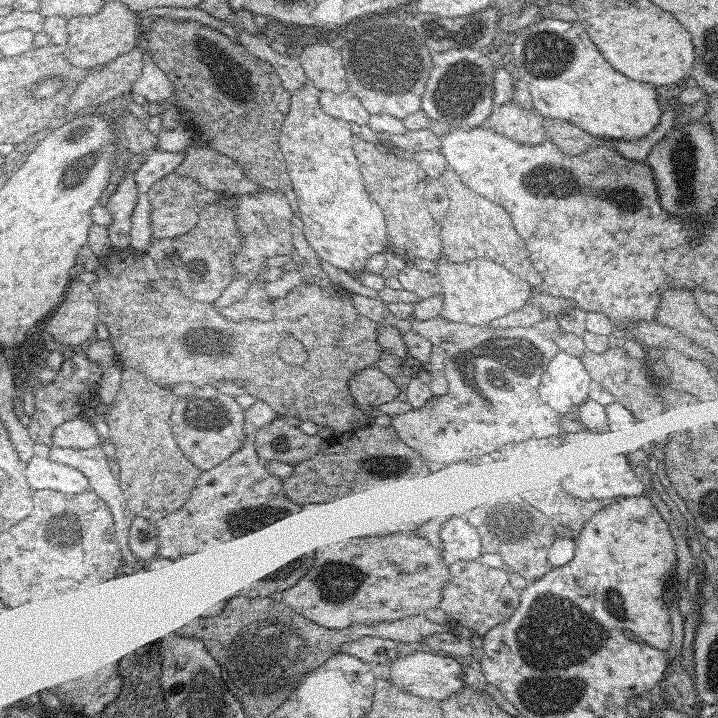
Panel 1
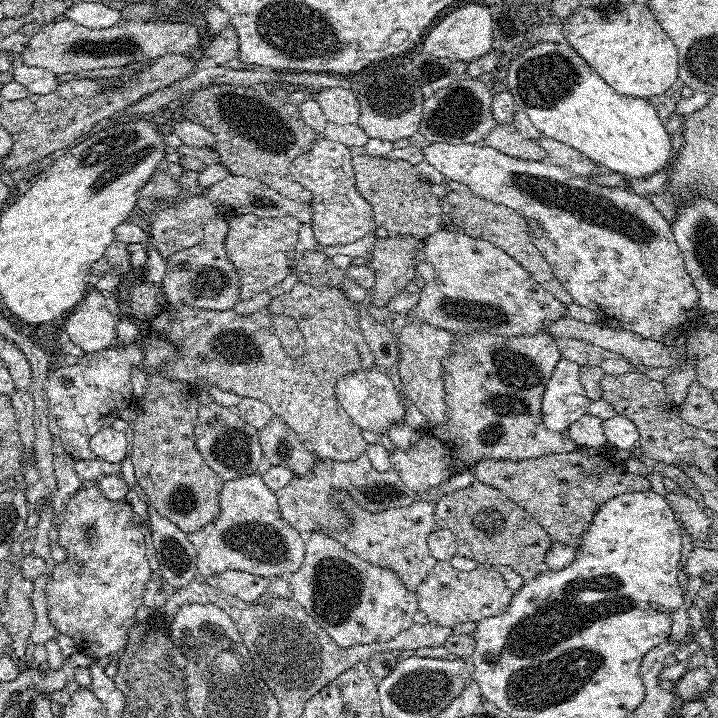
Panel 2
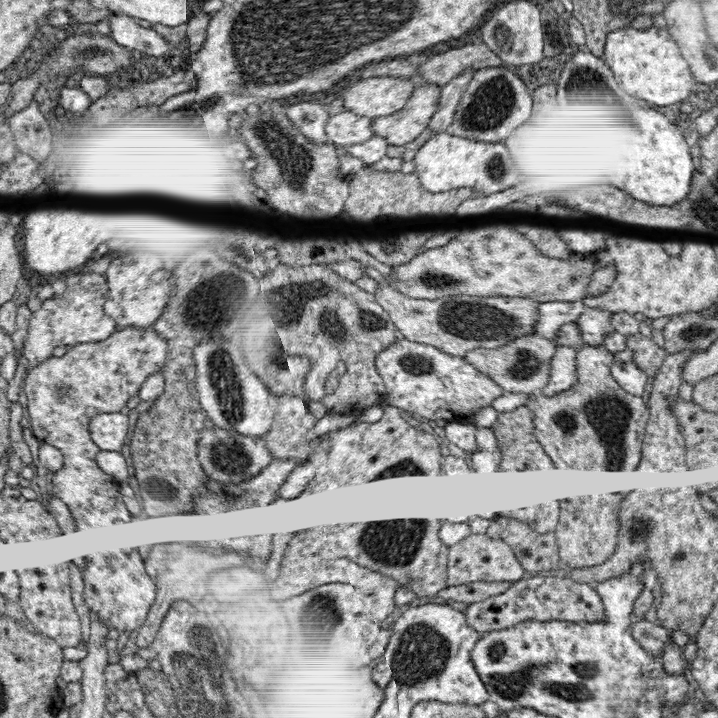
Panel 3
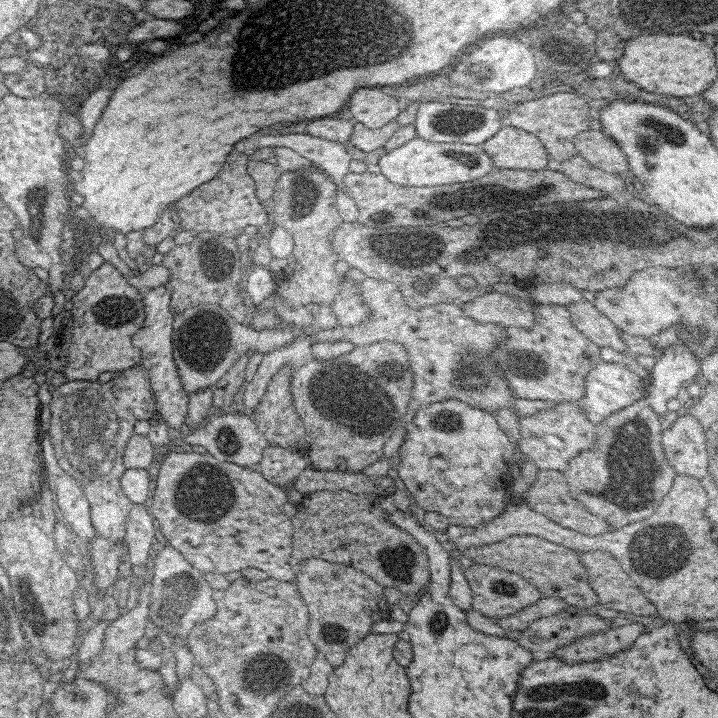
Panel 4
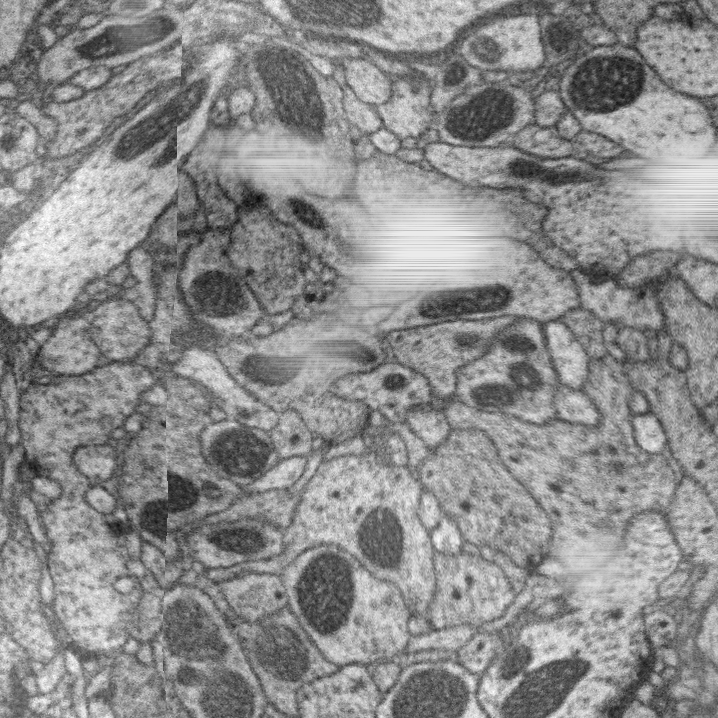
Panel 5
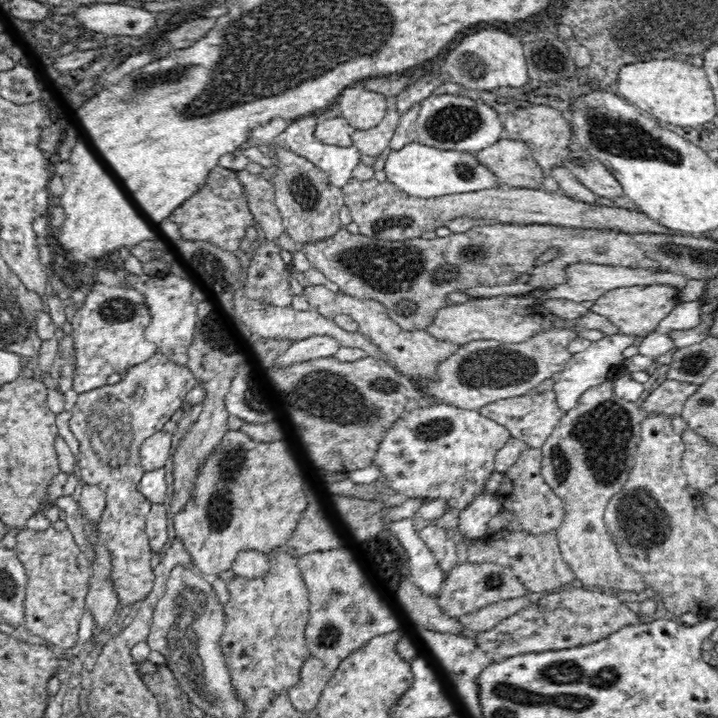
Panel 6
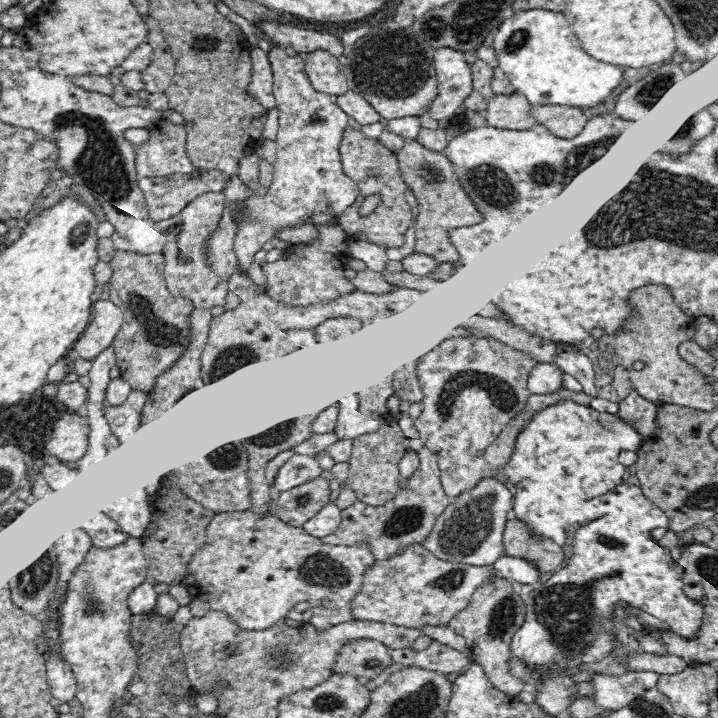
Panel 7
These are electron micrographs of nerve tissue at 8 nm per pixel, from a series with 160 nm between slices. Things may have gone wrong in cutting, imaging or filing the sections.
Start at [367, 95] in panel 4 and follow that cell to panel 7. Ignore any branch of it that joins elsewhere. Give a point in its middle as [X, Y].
[325, 72]

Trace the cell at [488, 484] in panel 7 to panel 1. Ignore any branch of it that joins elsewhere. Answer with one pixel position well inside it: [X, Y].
[461, 540]

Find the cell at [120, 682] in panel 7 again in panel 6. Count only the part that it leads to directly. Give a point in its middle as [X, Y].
[114, 422]

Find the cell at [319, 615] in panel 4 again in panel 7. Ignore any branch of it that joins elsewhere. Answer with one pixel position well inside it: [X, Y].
[414, 589]

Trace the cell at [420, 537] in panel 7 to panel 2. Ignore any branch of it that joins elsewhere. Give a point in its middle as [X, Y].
[311, 505]

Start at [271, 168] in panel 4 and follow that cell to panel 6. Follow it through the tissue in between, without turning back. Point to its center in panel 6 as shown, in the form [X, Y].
[263, 204]

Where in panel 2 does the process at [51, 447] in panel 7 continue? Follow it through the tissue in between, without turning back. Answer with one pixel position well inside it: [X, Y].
[109, 445]

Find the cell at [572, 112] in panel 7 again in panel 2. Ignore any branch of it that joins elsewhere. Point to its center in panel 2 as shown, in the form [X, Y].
[565, 156]

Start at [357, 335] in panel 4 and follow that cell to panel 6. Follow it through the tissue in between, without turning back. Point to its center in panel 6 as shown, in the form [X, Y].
[415, 354]

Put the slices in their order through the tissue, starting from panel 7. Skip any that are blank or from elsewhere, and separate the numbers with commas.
7, 1, 2, 5, 3, 6, 4

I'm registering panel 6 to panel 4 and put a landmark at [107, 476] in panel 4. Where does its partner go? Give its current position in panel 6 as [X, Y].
[133, 481]

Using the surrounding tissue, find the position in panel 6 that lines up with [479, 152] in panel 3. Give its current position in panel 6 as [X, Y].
[455, 162]

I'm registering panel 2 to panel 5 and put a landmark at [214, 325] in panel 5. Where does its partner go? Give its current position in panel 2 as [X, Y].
[212, 309]

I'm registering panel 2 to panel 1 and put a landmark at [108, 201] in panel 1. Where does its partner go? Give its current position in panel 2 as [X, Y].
[117, 221]

